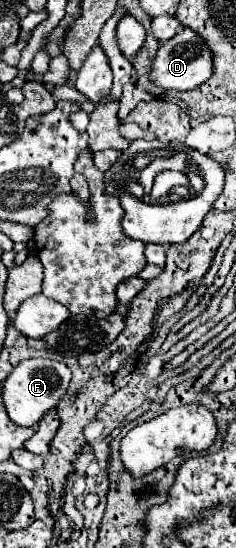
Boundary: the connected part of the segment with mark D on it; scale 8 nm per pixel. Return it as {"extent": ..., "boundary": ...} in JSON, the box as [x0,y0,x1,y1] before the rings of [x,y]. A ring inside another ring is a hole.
{"extent":[148,28,212,92],"boundary":[[[184,28],[156,50],[148,78],[150,82],[154,82],[164,90],[188,92],[204,84],[210,74],[212,74],[212,54],[208,52],[208,46],[204,44],[204,40],[200,40],[200,36],[196,36],[196,32],[192,32],[190,28]]]}

